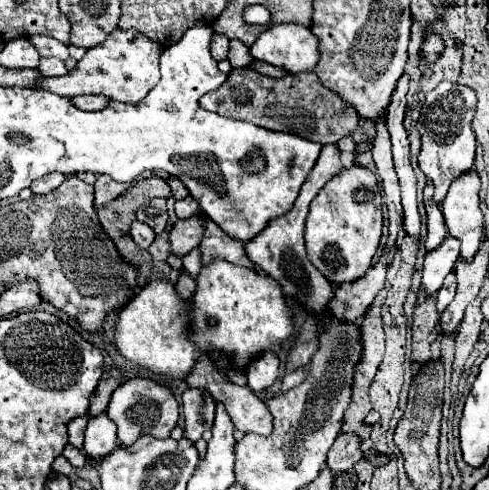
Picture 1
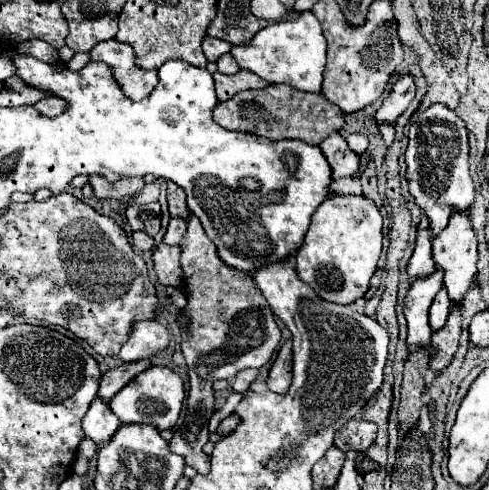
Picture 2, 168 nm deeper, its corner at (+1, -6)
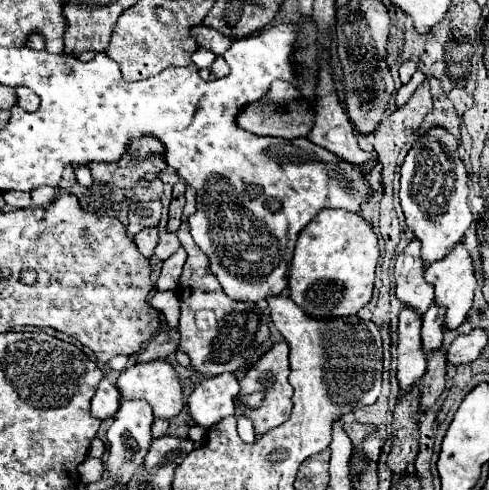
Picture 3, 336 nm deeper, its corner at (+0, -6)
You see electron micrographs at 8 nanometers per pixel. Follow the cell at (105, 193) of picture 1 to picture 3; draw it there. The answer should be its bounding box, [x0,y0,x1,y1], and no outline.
[89,139,165,189]

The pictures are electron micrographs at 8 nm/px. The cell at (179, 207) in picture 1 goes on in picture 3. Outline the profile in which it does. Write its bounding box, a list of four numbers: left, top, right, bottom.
[155,231,179,261]

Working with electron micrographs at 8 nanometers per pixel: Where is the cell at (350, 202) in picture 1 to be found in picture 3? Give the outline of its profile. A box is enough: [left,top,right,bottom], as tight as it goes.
[289,209,379,317]

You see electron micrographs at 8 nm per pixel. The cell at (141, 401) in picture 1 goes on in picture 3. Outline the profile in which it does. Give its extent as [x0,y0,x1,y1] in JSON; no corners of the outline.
[117,359,183,421]

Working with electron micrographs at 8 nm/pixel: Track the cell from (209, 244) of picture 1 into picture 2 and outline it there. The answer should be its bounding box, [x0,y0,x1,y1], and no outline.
[168,215,280,473]

